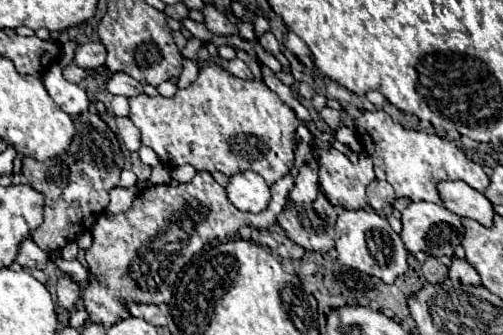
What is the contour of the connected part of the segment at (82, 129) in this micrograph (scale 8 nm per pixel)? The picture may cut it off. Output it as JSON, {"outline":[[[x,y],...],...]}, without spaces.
{"outline":[[[84,112],[72,120],[76,124],[76,136],[70,150],[64,156],[46,162],[22,158],[22,174],[18,176],[18,184],[26,184],[44,194],[44,222],[30,234],[44,252],[54,252],[56,248],[76,242],[80,236],[78,232],[88,232],[94,226],[96,216],[106,210],[110,202],[108,194],[118,186],[124,168],[120,144],[98,114]]]}

